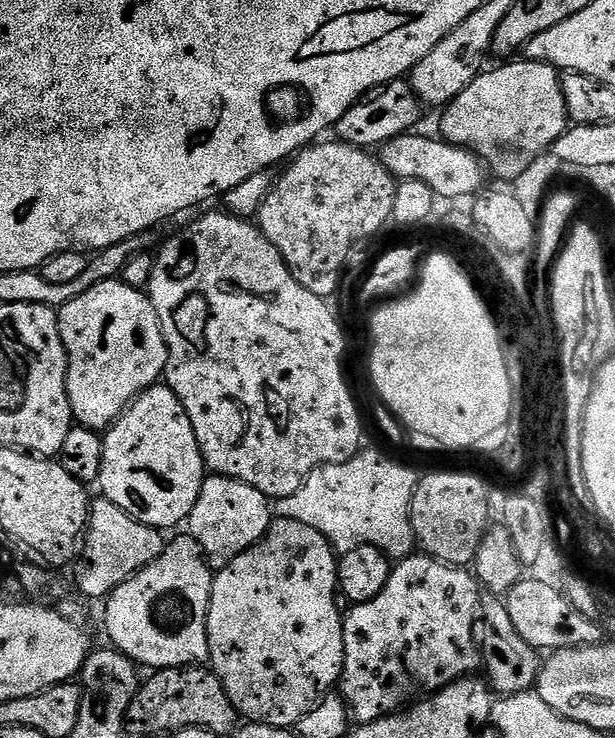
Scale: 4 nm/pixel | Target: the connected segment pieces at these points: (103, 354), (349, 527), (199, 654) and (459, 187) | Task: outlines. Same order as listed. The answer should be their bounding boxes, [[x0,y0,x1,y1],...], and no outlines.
[[58,278,168,433],[274,452,415,558],[103,534,214,670],[378,134,485,200]]

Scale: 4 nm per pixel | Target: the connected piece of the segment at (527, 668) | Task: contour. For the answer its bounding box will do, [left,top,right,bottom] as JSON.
[474,594,542,696]

